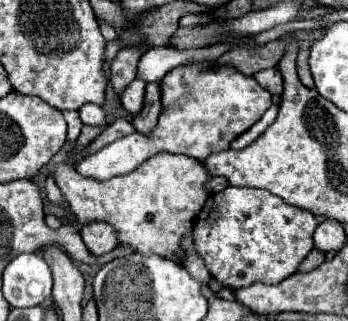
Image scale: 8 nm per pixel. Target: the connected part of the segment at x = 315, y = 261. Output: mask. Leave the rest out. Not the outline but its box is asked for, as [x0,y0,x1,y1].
[296,250,326,272]

